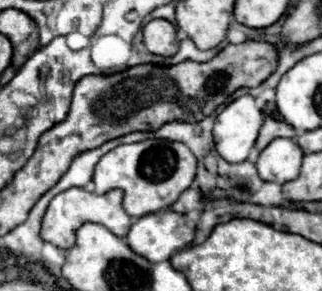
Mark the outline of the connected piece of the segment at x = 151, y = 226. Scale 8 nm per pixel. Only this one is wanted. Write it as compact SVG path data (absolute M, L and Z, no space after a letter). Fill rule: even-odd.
M159 210L141 216L127 234L127 244L151 264L169 260L195 238L195 222L185 214Z

